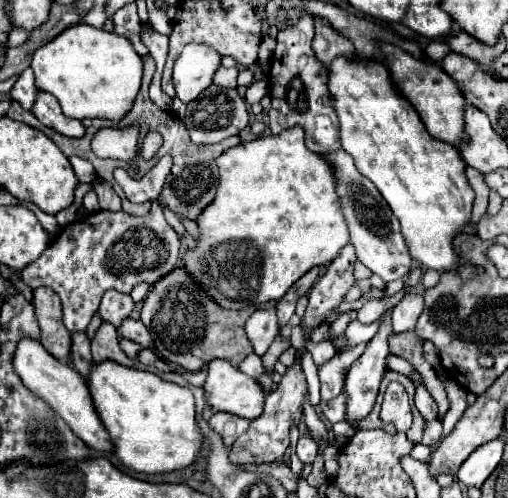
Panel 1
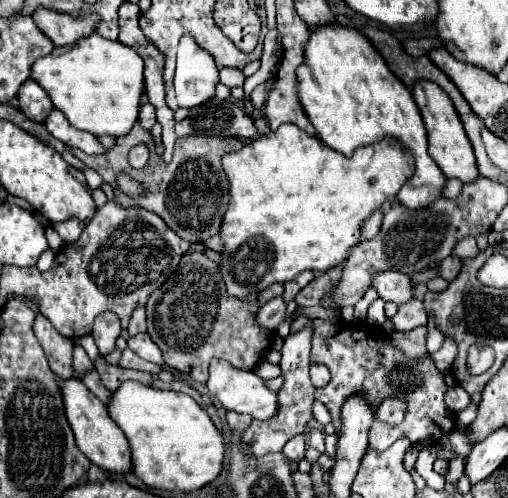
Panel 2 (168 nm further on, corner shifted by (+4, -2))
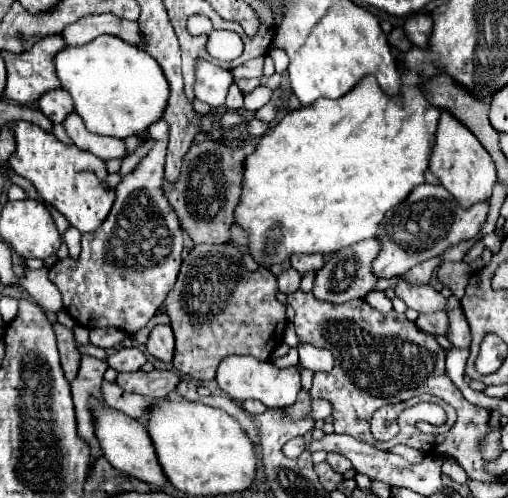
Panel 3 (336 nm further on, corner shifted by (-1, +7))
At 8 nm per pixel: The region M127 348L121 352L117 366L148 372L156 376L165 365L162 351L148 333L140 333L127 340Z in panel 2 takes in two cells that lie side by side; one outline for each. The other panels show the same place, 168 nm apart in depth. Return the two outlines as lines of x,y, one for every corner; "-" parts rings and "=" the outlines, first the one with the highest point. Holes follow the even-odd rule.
140,333
128,338
127,344
127,348
133,350
135,354
138,354
147,362
158,364
161,367
165,365
162,351
160,351
160,348
153,342
152,337
148,333
=
126,348
126,350
121,352
120,361
118,362
117,366
131,370
139,370
141,372
148,372
153,374
153,376
158,375
163,369
163,367
159,366
158,364
147,362
146,360
142,359
141,356
135,354
130,348

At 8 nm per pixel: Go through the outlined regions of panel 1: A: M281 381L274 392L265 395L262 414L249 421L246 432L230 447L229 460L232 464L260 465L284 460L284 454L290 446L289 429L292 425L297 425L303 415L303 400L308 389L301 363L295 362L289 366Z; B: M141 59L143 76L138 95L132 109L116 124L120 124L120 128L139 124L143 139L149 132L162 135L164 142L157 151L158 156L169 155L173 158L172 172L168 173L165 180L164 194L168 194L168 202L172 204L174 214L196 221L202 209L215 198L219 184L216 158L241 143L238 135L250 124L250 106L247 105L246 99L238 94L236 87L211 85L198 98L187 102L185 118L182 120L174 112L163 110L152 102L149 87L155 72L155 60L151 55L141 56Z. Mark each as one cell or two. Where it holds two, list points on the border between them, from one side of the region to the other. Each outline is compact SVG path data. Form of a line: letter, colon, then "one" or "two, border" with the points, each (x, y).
A: one
B: two, border (183, 120), (188, 136), (196, 144), (210, 144), (237, 135)

